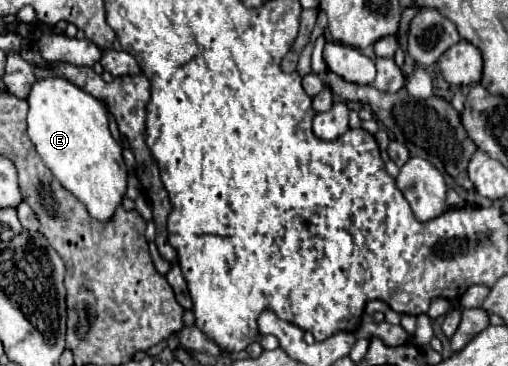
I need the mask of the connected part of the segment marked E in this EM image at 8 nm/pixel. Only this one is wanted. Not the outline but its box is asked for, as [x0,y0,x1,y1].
[27,78,127,222]

